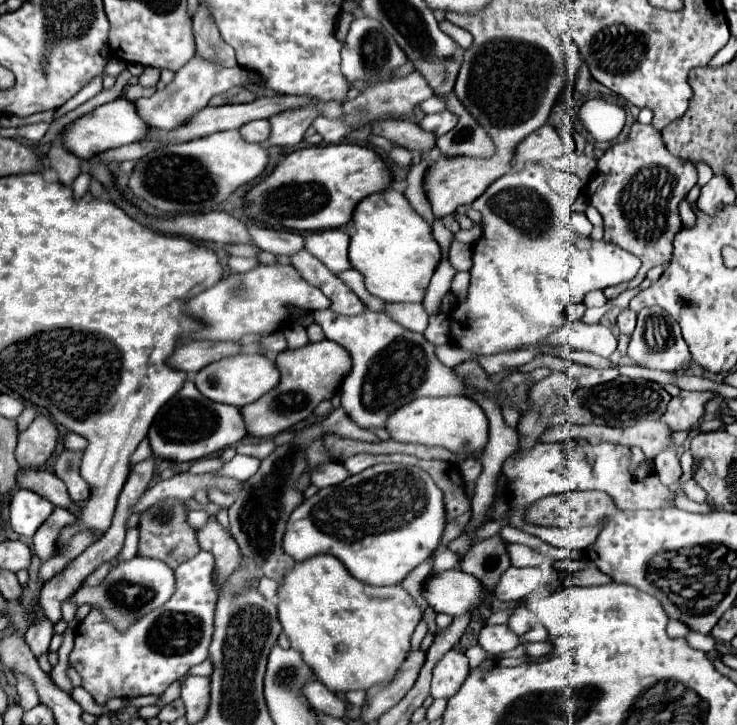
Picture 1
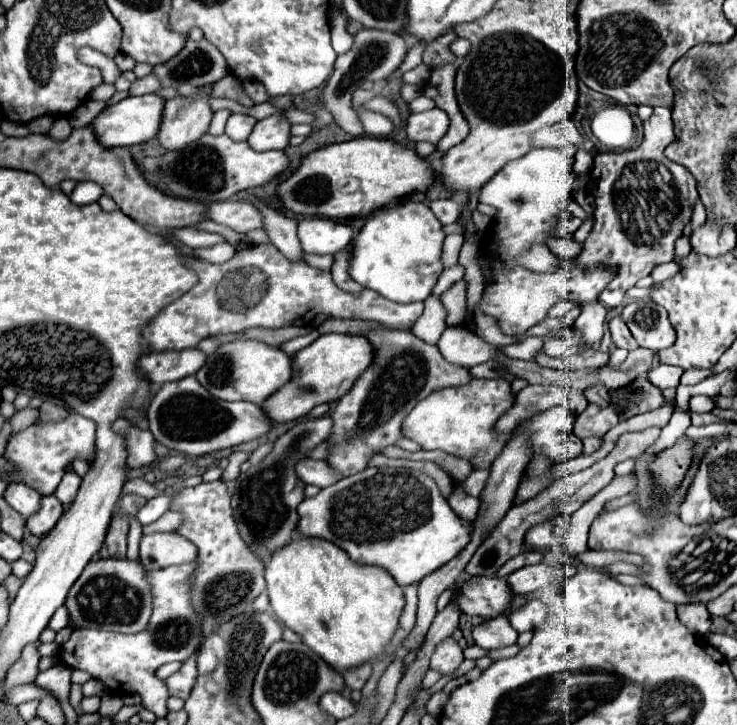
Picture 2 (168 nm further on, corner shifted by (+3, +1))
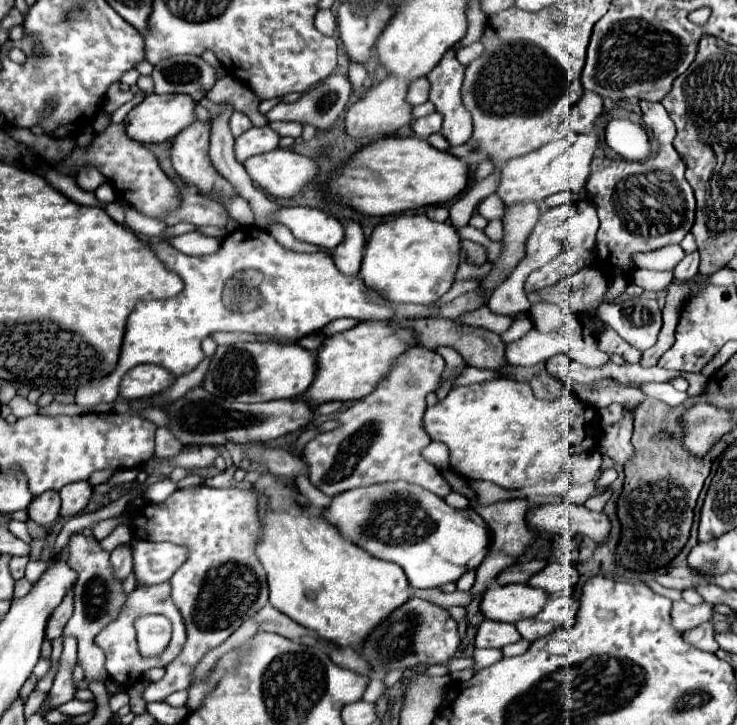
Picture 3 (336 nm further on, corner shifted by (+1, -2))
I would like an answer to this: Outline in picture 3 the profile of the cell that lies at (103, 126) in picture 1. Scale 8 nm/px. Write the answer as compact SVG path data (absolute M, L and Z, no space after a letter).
M148 94L138 106L134 106L128 116L124 118L126 124L126 136L130 140L136 140L140 144L156 144L156 142L166 142L174 138L182 128L186 128L190 122L194 122L194 100L190 96L182 94Z

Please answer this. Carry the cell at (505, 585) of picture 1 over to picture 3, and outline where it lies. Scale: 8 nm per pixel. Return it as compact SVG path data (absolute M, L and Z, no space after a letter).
M550 562L546 564L546 568L542 568L528 580L528 586L542 588L548 594L560 594L572 590L576 582L578 582L578 572L574 566L566 568L562 562Z

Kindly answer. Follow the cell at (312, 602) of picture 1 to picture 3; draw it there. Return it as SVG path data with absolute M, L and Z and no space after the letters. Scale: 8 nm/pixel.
M272 474L260 476L254 486L270 496L270 516L266 516L266 524L262 526L262 542L256 546L256 554L268 576L268 602L288 618L296 620L300 626L316 632L320 640L326 640L338 648L360 650L374 628L412 598L412 588L406 580L406 574L398 564L370 556L362 548L344 540L340 532L326 520L302 510L296 498L298 490L276 482Z

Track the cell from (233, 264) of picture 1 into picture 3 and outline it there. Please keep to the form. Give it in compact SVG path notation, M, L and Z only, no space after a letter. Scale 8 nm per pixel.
M200 232L176 236L170 240L170 244L188 256L208 256L208 254L214 254L220 250L218 238L212 238L212 236L206 236Z

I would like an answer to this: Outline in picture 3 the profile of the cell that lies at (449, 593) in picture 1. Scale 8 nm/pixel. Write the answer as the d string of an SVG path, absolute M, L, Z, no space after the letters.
M492 584L482 596L480 610L490 620L515 624L536 616L546 600L548 594L540 592L540 588L530 588L526 584Z

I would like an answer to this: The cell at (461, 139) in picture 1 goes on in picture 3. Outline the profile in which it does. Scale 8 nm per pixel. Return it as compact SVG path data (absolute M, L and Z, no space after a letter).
M448 50L426 78L430 80L430 102L444 116L442 136L450 146L466 144L472 136L472 120L460 98L464 66L456 60L456 52Z

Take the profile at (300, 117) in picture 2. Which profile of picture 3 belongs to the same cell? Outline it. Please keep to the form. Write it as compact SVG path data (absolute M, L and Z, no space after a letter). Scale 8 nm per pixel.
M270 122L270 126L272 126L280 136L298 138L298 136L302 134L302 124L298 124L298 122Z

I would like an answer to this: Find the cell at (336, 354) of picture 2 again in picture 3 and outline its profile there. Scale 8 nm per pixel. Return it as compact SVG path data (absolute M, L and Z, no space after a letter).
M362 322L350 328L350 336L346 332L326 336L322 346L316 350L314 382L298 398L314 408L332 400L360 400L374 390L374 384L378 384L386 374L394 356L410 348L410 344L416 344L414 332L408 328L390 328L388 322Z

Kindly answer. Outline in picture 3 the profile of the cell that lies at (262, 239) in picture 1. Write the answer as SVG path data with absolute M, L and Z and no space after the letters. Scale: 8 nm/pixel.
M184 192L184 200L176 212L164 218L166 224L178 224L178 222L190 222L194 226L220 226L224 228L230 222L230 216L226 214L226 208L222 204L214 204L214 200L204 198L202 194L190 194Z

